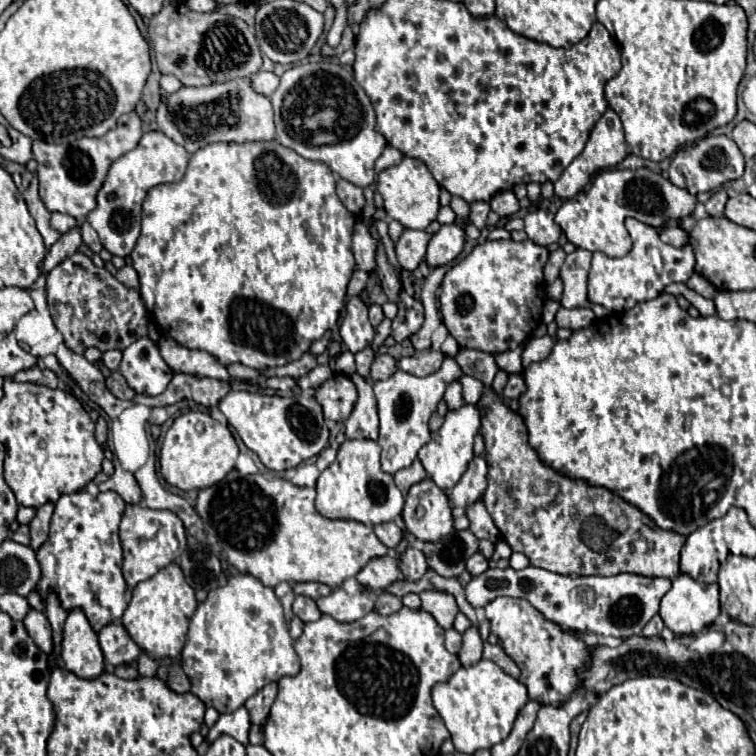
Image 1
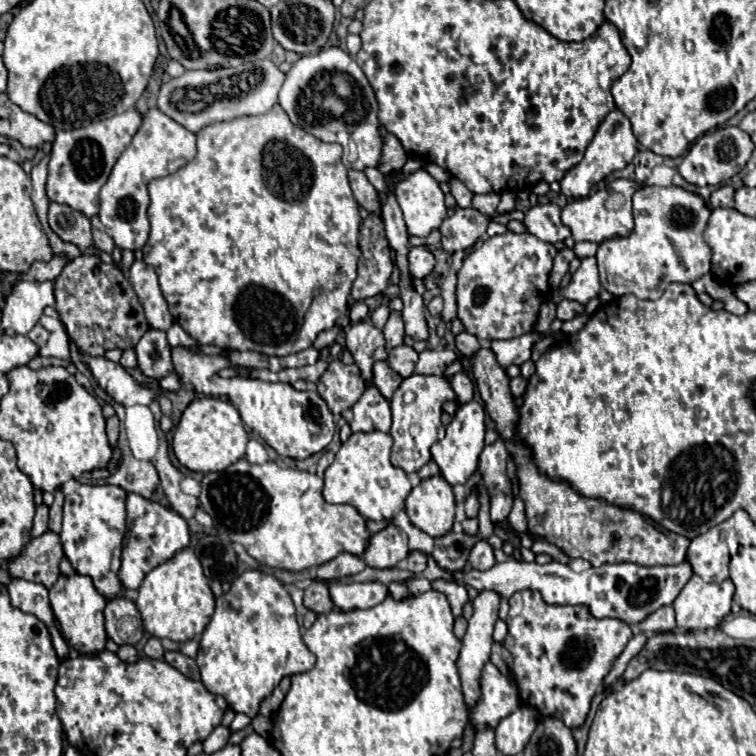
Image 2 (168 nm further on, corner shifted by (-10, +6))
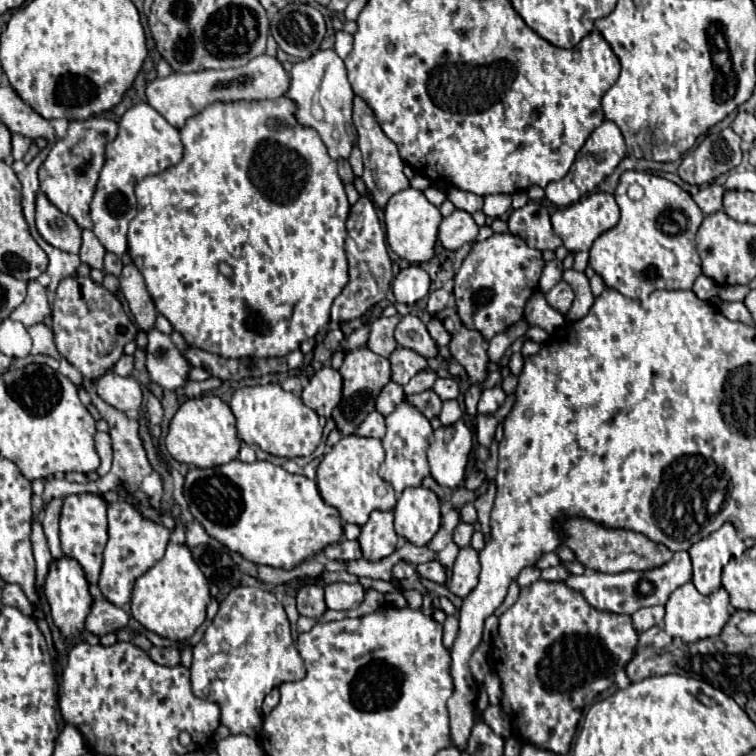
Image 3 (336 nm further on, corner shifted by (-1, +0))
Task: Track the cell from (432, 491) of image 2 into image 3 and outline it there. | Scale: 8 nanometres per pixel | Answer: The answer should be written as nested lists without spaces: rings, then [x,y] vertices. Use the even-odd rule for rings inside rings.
[[[405,489],[393,509],[397,535],[417,547],[427,545],[441,527],[439,507],[439,499],[431,489]]]

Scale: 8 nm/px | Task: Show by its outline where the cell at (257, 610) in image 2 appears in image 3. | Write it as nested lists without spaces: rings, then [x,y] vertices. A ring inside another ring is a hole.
[[[261,585],[257,587],[235,587],[219,605],[219,613],[215,621],[207,627],[203,639],[193,649],[193,663],[191,663],[191,685],[193,693],[199,699],[207,699],[219,705],[221,709],[221,725],[225,725],[233,735],[251,735],[253,739],[259,737],[263,725],[261,705],[265,695],[281,683],[287,681],[301,681],[305,677],[305,665],[301,655],[297,653],[289,629],[289,619],[285,615],[282,600],[285,594],[273,593],[274,585],[265,591]],[[221,641],[227,641],[231,647],[239,647],[241,643],[247,645],[245,655],[233,655],[221,651]]]

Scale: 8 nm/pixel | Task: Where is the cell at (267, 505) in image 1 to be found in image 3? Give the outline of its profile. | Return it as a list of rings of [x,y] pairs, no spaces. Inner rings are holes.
[[[233,459],[225,465],[211,469],[189,469],[189,473],[185,475],[183,495],[189,503],[191,515],[205,527],[205,531],[213,539],[259,565],[291,569],[301,561],[309,559],[313,553],[323,551],[325,545],[337,543],[343,535],[341,517],[335,507],[327,505],[321,499],[317,483],[303,475],[287,473],[283,467],[277,467],[269,461],[243,463],[239,459]]]

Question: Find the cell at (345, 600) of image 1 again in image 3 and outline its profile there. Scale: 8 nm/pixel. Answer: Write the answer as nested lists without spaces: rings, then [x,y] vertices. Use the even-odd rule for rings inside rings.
[[[333,583],[325,587],[325,603],[329,609],[347,611],[361,605],[365,589],[361,583]]]

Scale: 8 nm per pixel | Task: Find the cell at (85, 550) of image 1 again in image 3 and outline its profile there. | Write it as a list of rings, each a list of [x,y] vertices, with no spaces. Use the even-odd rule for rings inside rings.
[[[81,493],[65,497],[63,511],[61,511],[61,549],[63,555],[79,561],[85,571],[89,583],[99,581],[101,565],[103,565],[103,547],[107,543],[107,503],[101,495]]]

